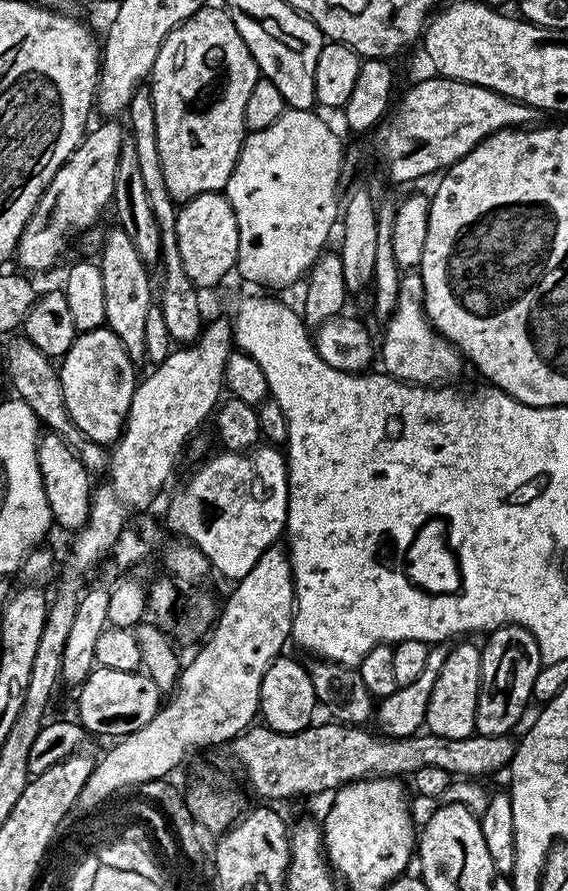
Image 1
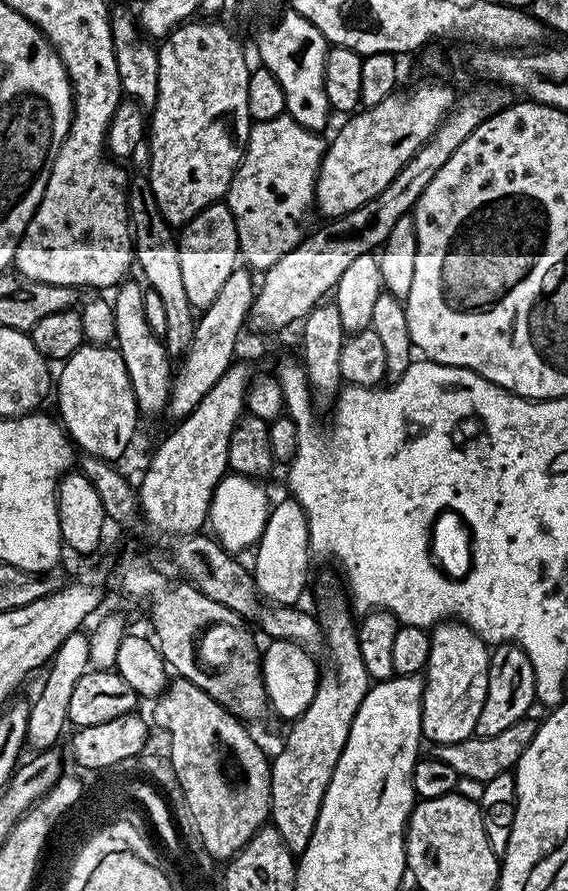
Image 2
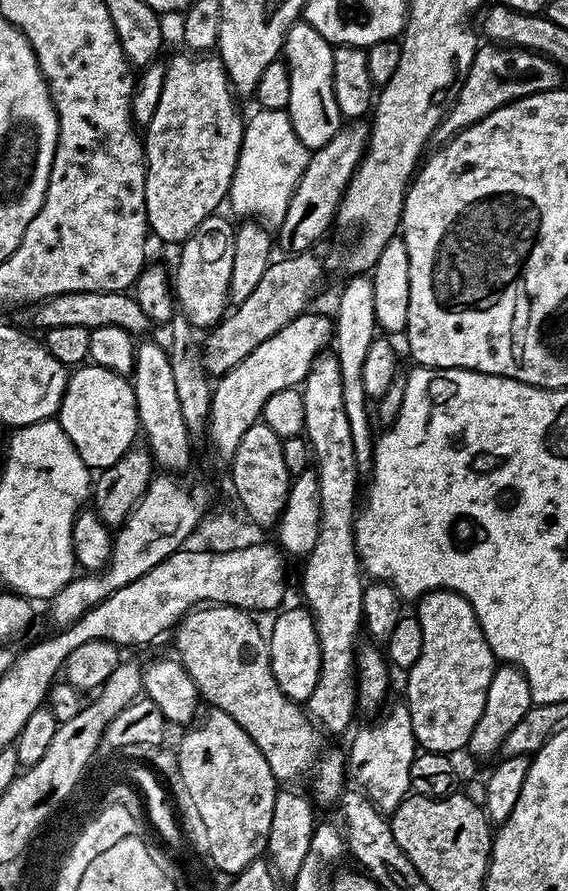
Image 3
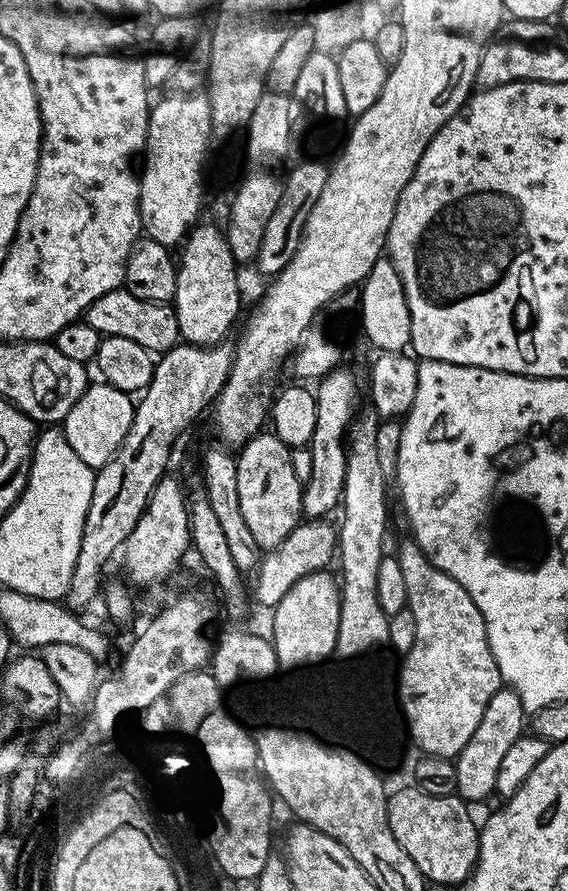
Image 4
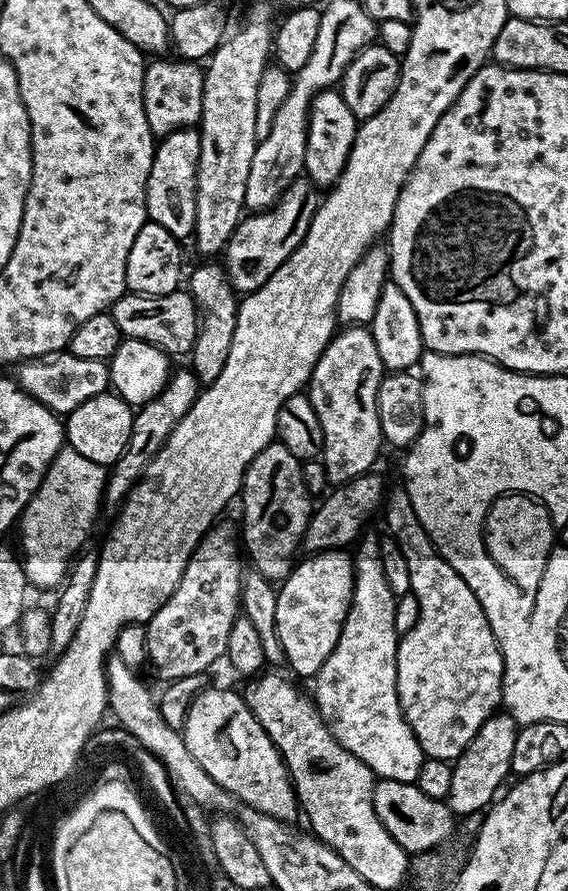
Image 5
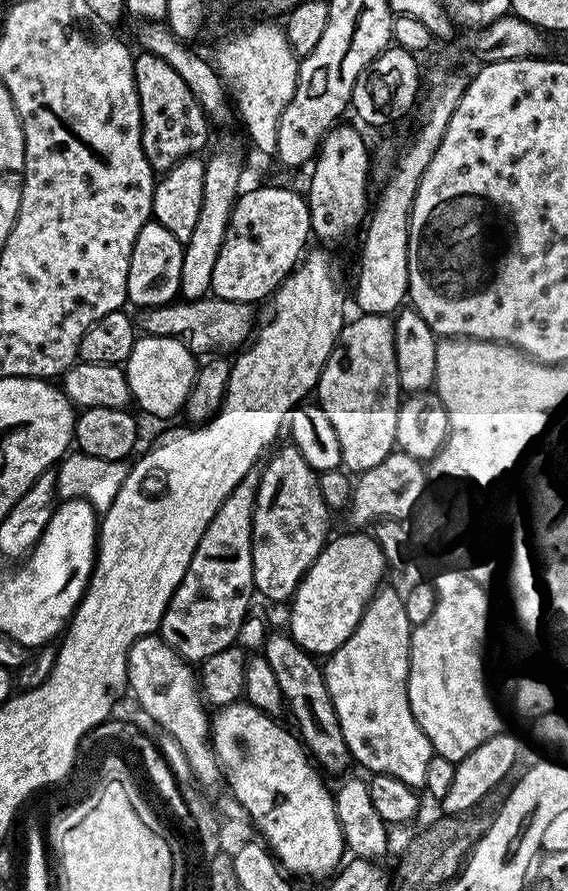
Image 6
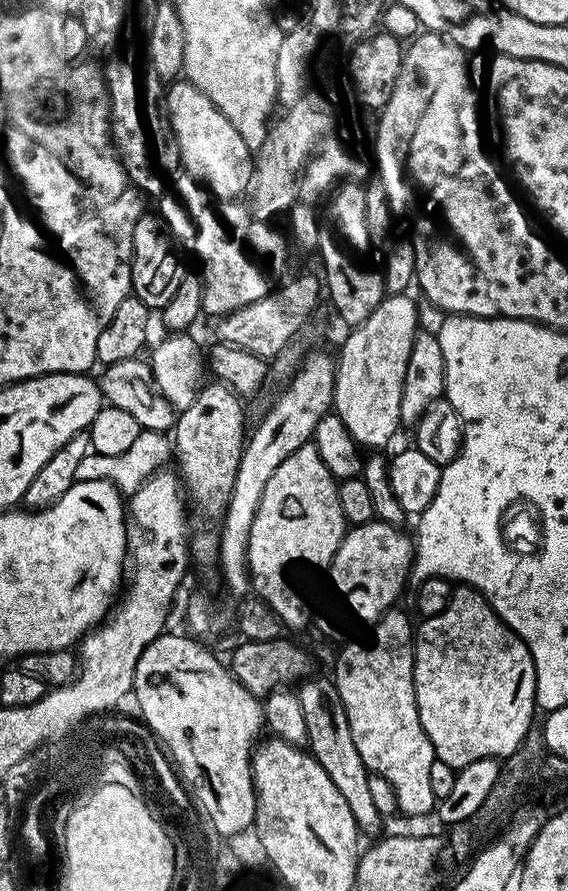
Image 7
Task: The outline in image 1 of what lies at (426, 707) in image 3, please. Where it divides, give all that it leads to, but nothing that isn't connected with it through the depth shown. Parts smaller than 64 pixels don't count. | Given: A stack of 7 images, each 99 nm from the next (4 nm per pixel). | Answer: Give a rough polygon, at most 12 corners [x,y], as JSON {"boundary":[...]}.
{"boundary":[[448,648],[430,690],[427,731],[476,732],[481,649]]}

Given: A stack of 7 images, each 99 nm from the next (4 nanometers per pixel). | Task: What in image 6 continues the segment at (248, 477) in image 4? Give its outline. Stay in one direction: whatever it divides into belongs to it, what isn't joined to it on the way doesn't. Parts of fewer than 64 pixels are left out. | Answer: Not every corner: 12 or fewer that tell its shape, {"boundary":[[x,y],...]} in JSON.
{"boundary":[[295,446],[262,468],[255,591],[284,600],[329,539],[317,472]]}

